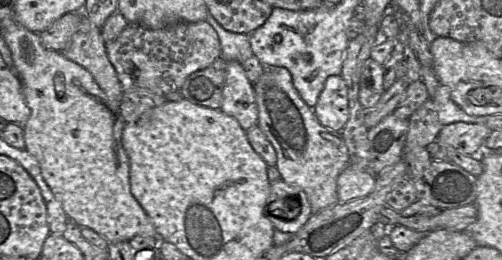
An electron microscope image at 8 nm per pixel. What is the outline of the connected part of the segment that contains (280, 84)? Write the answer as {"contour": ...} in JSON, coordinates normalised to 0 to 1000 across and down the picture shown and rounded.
{"contour":[[[522,246],[524,281],[504,323],[514,412],[514,488],[544,562],[552,623],[548,642],[560,692],[600,723],[610,746],[624,819],[673,781],[671,681],[697,631],[693,573],[679,512],[659,508],[643,488],[627,435],[598,377],[588,342],[578,277],[564,258]]]}

